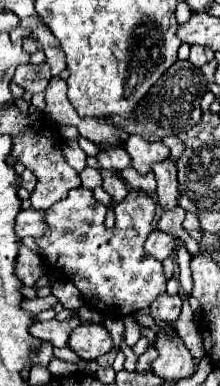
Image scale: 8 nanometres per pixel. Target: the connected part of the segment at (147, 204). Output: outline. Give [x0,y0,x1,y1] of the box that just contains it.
[37,187,165,319]

